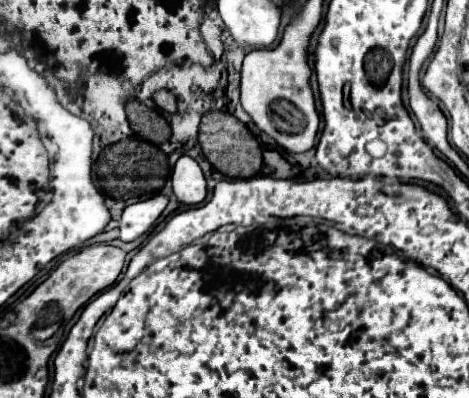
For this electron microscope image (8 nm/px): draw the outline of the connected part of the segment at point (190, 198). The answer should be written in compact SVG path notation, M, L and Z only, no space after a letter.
M181 156L173 168L173 192L179 202L183 204L199 204L207 196L207 184L199 164L189 158Z

